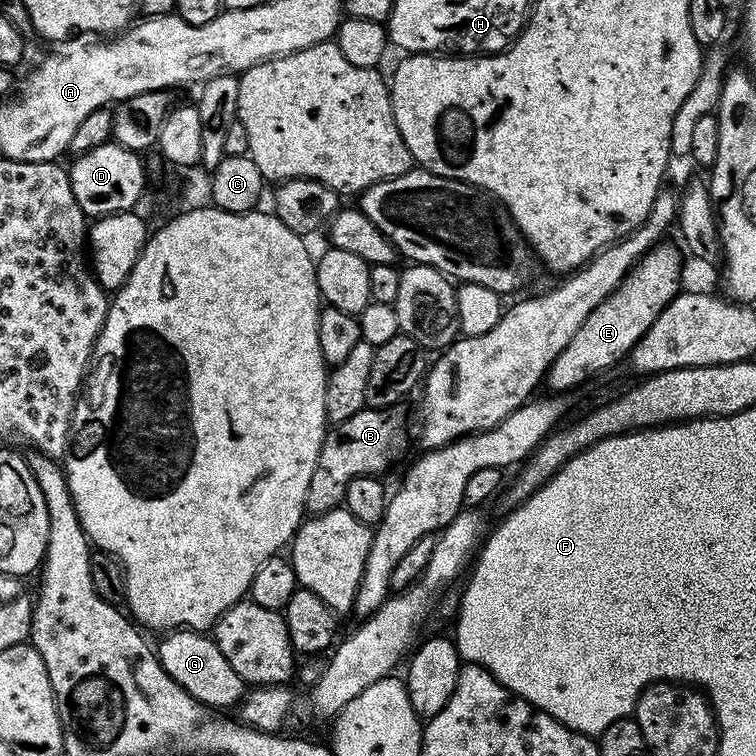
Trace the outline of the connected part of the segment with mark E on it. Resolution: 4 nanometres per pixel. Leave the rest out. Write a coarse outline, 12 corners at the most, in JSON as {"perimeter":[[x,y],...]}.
{"perimeter":[[655,244],[554,358],[556,394],[623,361],[682,291]]}

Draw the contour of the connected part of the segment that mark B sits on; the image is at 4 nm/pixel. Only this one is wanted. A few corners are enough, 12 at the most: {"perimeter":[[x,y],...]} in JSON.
{"perimeter":[[365,407],[329,427],[309,513],[343,505],[408,444],[403,407]]}

